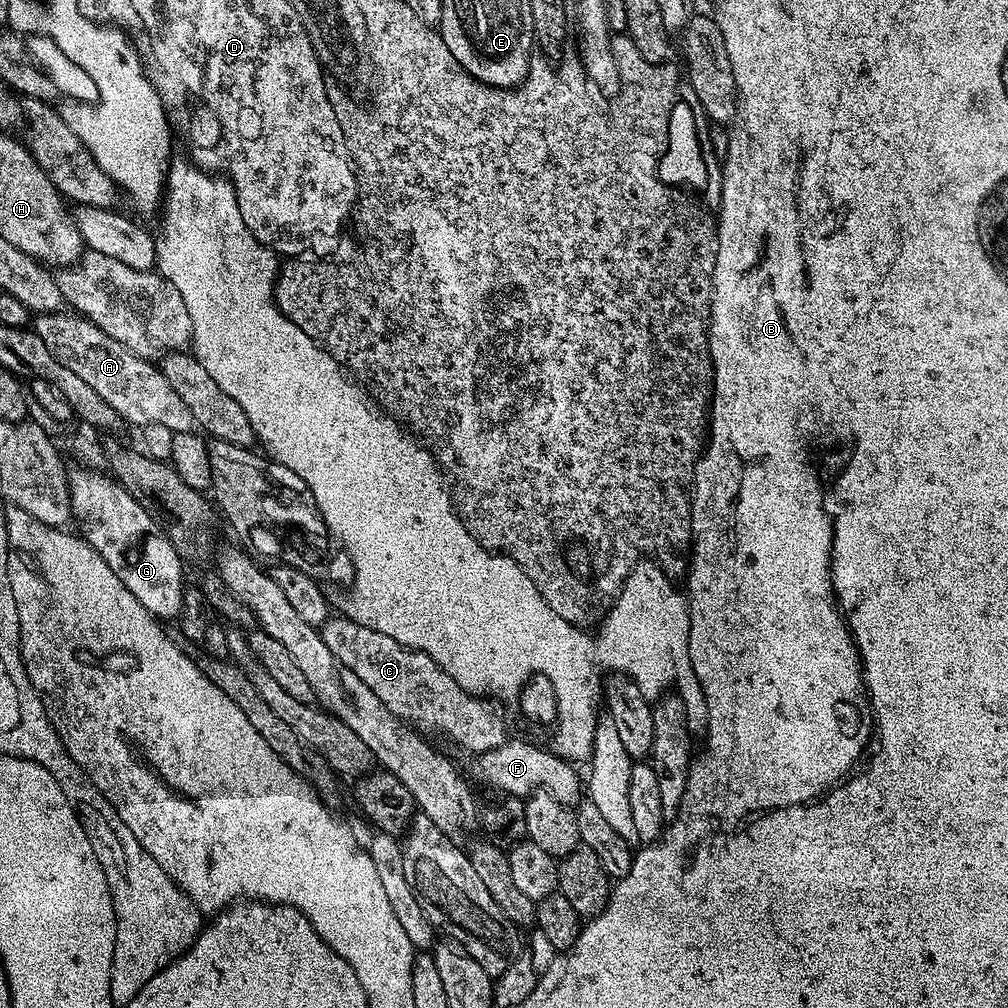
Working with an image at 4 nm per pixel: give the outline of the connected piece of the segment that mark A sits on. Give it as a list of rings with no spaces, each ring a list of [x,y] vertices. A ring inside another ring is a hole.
[[[68,310],[45,312],[34,320],[34,331],[42,342],[46,342],[46,350],[79,374],[81,378],[98,390],[98,395],[119,414],[125,425],[136,424],[140,428],[153,425],[165,425],[174,433],[193,431],[196,419],[190,414],[190,406],[178,398],[174,386],[166,382],[163,371],[153,361],[144,360],[134,355],[122,342],[114,342],[110,334],[98,330],[89,320]]]

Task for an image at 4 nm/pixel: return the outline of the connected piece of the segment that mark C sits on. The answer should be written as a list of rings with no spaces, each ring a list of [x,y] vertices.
[[[343,614],[335,616],[325,620],[319,629],[322,642],[378,694],[390,714],[417,730],[437,732],[450,743],[476,752],[472,754],[483,754],[504,744],[504,716],[491,699],[472,696],[462,690],[462,686],[426,654],[404,648],[394,642],[394,638],[386,638],[386,634],[378,634]]]

